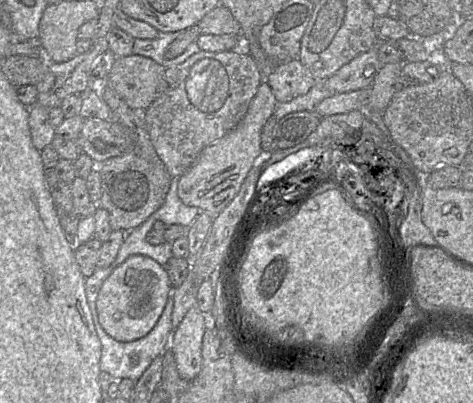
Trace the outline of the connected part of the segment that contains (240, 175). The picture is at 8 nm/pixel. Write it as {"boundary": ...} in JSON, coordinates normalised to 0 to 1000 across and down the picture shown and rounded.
{"boundary":[[[554,201],[507,305],[476,337],[433,365],[408,409],[378,439],[374,479],[395,511],[412,511],[444,533],[463,531],[501,484],[552,370],[552,328],[577,285],[586,251],[573,216]]]}

